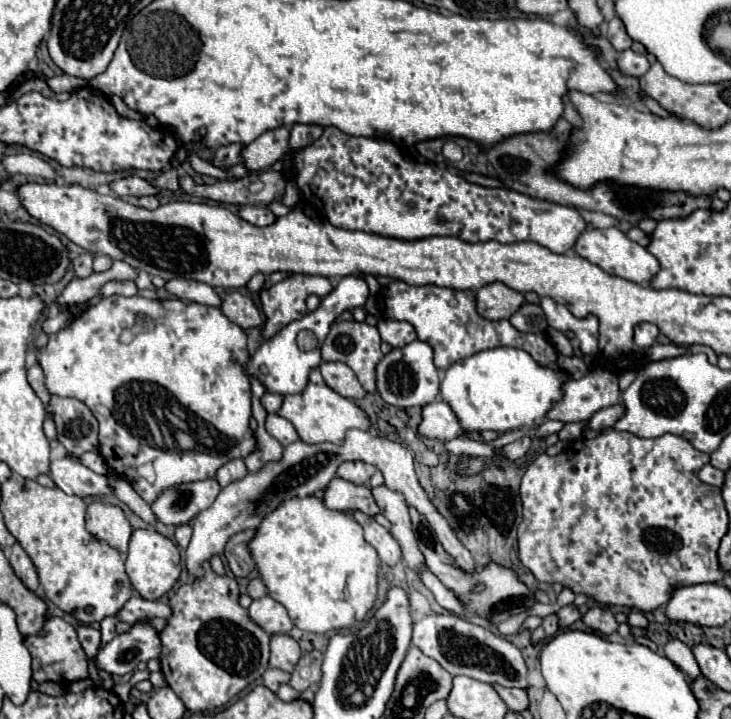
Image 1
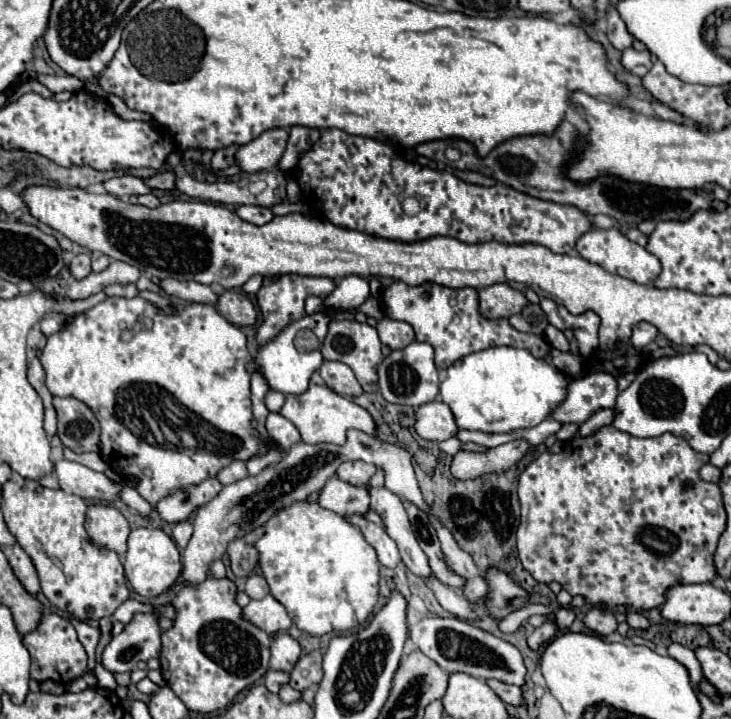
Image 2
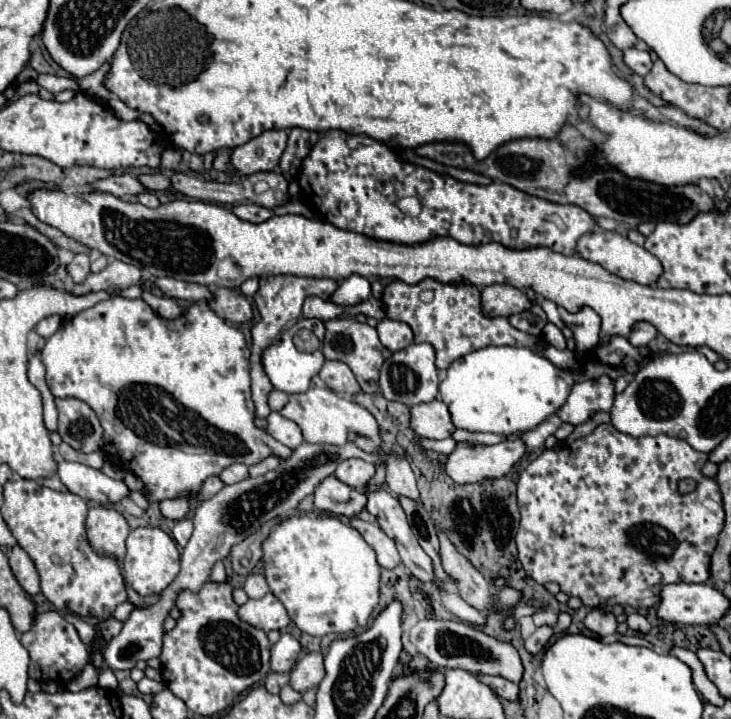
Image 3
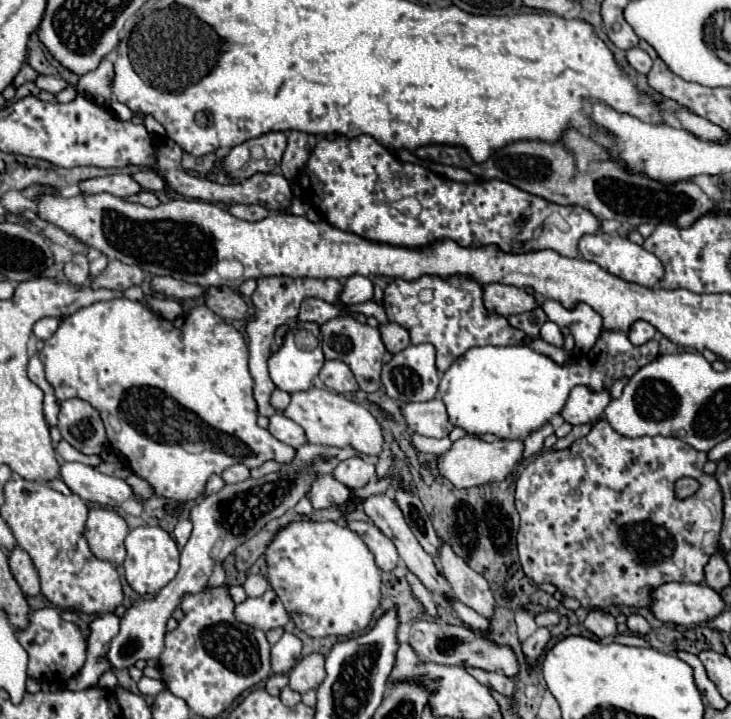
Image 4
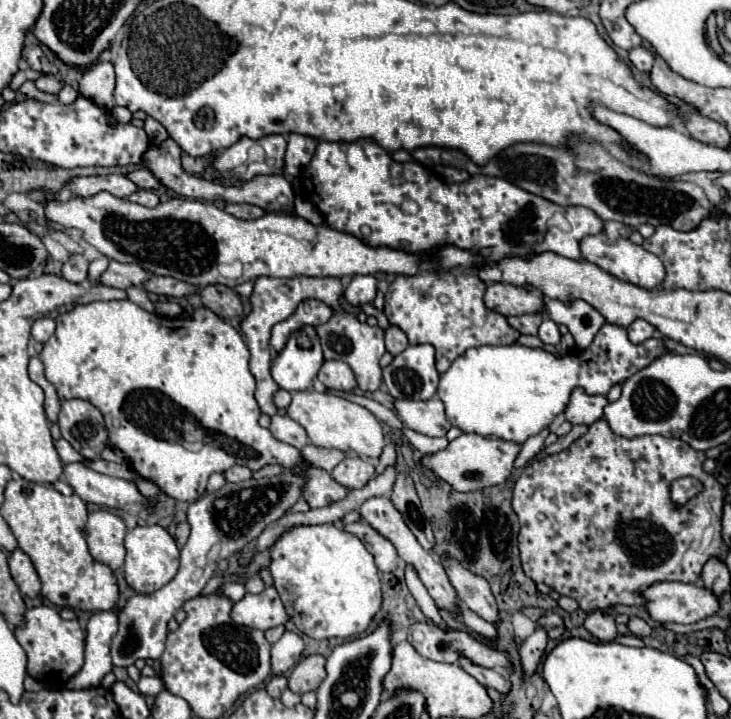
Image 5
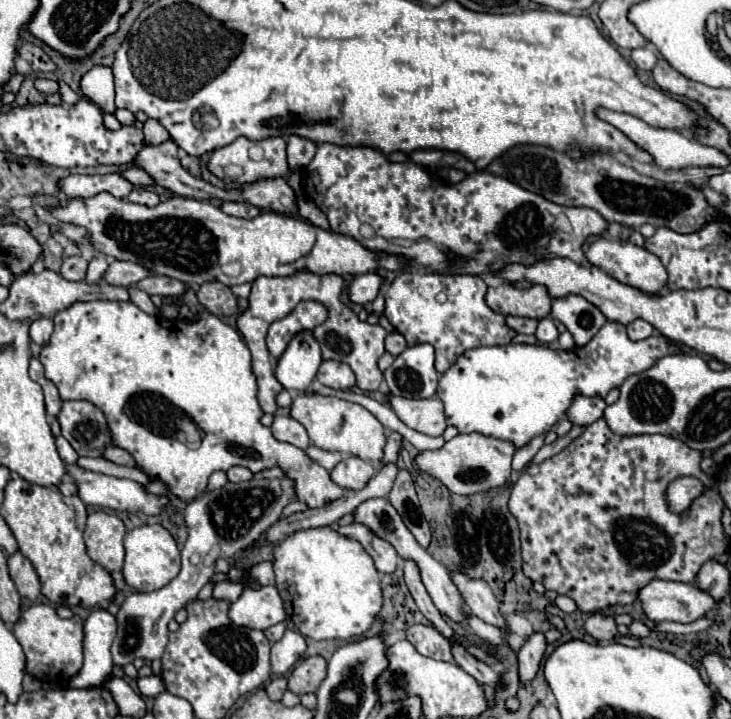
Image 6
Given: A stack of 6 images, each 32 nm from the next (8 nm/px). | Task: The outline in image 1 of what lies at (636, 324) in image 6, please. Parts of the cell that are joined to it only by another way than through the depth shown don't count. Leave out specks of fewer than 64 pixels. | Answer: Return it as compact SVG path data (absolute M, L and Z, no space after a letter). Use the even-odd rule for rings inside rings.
M642 322L634 328L634 344L636 348L650 348L658 338L658 328L650 322Z

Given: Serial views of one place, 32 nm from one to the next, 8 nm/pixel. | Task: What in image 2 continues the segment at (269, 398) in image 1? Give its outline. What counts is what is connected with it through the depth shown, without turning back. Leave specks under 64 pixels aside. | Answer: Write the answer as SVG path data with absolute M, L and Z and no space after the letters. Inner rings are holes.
M268 392L268 396L266 396L266 406L268 406L268 410L270 412L280 412L280 408L284 406L284 400L286 400L286 396L282 394L282 392Z

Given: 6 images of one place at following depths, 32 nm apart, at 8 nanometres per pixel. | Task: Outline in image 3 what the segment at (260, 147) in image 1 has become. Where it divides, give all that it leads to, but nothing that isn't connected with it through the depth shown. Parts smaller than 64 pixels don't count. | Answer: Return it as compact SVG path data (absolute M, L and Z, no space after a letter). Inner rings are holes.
M268 130L250 142L236 146L230 154L230 166L238 176L250 176L254 172L272 172L278 168L280 156L286 148L284 130Z

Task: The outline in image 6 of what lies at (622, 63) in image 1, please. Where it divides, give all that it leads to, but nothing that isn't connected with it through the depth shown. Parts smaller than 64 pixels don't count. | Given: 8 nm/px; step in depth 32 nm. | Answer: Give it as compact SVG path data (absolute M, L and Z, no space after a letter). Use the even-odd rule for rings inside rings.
M636 48L636 50L632 50L632 60L636 62L638 68L652 70L658 62L658 54L654 48Z

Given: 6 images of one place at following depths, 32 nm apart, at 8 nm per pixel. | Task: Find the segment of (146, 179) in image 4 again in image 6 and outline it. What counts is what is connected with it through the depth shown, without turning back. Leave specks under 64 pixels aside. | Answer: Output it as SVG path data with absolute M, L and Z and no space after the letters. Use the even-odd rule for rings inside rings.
M128 168L128 170L122 170L120 172L120 176L124 176L128 182L132 182L134 186L152 186L154 184L154 180L144 172L144 170L140 170L140 168Z

